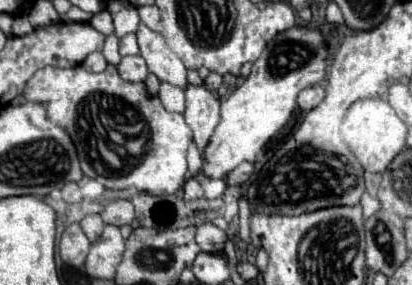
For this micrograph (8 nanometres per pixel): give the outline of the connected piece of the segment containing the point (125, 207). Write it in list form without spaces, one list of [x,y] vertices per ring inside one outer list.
[[[116,200],[110,202],[104,212],[102,212],[102,220],[106,224],[114,224],[114,226],[122,226],[122,224],[132,224],[134,220],[134,206],[128,200]]]

